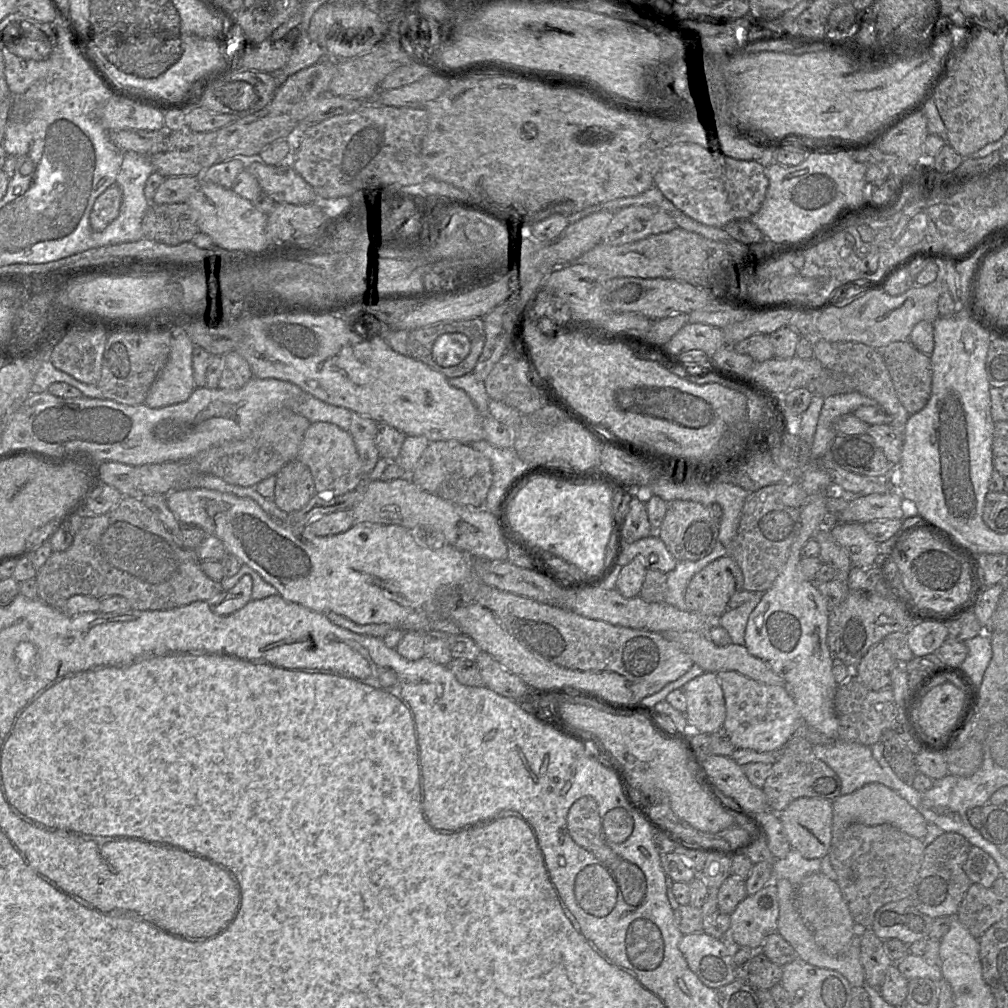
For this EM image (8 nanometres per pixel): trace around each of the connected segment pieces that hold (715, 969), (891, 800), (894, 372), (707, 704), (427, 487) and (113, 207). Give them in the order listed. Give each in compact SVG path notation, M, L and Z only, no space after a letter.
M705 932L683 935L679 945L689 969L707 987L717 989L734 981L733 946Z
M877 782L868 783L850 794L839 795L832 801L832 812L833 839L841 836L853 823L869 826L890 824L917 839L923 839L927 833L928 823L923 815L893 789Z
M909 340L877 349L889 371L897 396L908 414L922 410L931 395L932 364Z
M705 672L688 682L682 690L686 697L685 716L690 732L711 735L723 728L726 707L717 674Z
M436 441L430 442L409 479L420 489L456 505L485 508L493 475L490 460L470 444Z
M114 183L95 200L89 222L93 231L103 231L119 215L122 190Z

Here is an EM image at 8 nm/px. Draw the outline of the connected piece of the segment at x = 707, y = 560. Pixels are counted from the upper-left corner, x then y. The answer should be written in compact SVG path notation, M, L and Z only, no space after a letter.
M718 541L712 552L706 557L697 561L678 561L676 567L667 573L665 602L679 610L688 610L685 604L685 592L690 580L704 567L726 555L727 549Z

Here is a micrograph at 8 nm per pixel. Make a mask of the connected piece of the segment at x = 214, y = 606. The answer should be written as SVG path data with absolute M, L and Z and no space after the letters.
M243 576L231 589L222 591L208 601L212 611L220 616L227 616L243 608L250 602L252 594L252 578Z

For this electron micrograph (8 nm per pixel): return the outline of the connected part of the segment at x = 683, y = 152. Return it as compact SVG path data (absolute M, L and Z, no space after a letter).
M676 143L661 150L662 163L654 185L679 210L705 225L724 227L736 219L749 219L764 202L769 186L766 167L756 160L743 160L726 153L708 150L693 143Z

